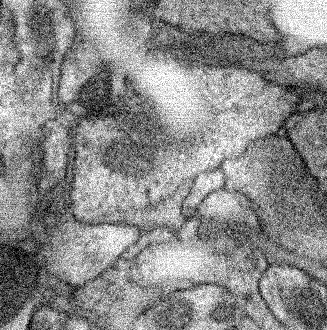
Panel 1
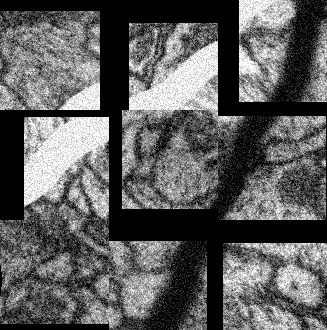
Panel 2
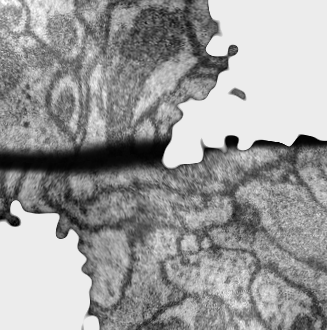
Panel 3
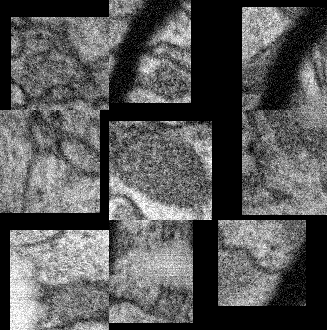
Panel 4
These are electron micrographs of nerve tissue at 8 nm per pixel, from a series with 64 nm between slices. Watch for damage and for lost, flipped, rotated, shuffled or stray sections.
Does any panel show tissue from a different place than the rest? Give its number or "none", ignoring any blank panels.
none

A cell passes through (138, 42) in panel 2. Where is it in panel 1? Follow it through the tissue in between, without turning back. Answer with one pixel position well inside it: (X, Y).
(32, 75)

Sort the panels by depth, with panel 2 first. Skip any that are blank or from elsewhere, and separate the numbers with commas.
2, 3, 1, 4

